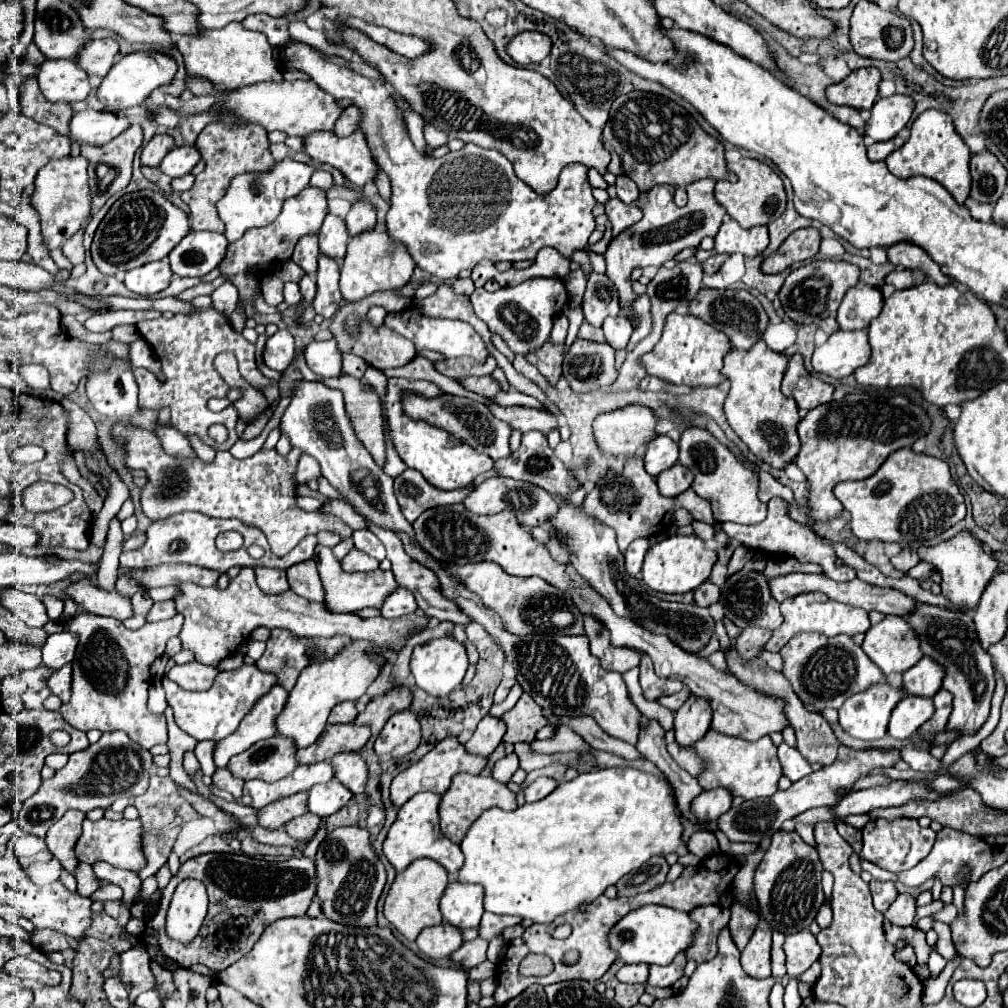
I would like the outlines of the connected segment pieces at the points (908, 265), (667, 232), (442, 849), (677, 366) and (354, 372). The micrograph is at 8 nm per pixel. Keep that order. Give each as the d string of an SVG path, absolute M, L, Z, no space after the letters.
M894 244L894 248L888 250L888 260L896 268L904 270L920 270L926 272L926 276L940 286L940 268L938 264L922 252L922 248L914 248L914 244Z
M704 178L698 182L692 182L688 190L688 204L684 208L678 208L672 200L672 188L670 186L654 186L648 192L640 192L636 204L644 212L642 220L614 236L604 252L606 260L606 276L614 282L618 296L620 296L620 308L624 314L628 312L628 304L636 298L636 294L630 288L630 272L638 266L662 266L664 262L672 260L676 254L680 254L684 248L696 248L702 238L716 236L722 218L726 210L716 204L714 200L714 180Z
M420 792L420 794L412 796L404 806L400 806L398 818L390 826L388 836L384 840L384 848L382 848L384 856L396 868L396 872L402 872L418 858L436 860L438 864L442 864L446 868L448 874L458 872L458 868L462 866L462 850L458 848L458 844L454 844L446 836L442 836L442 832L438 828L438 802L440 802L438 794Z
M668 314L664 332L660 342L654 346L652 352L646 352L640 356L642 368L648 372L648 376L658 376L672 384L684 384L690 388L696 386L712 386L712 384L694 384L694 382L724 382L722 370L722 358L728 352L728 336L710 328L706 322L698 320L696 316L680 316L680 314Z
M344 354L344 374L354 376L354 378L362 378L368 366L361 357L354 354Z

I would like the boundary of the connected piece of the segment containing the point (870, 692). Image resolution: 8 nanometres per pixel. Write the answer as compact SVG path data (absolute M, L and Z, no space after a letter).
M874 684L866 692L850 696L838 710L842 730L858 740L880 740L886 734L886 724L892 708L902 698L902 692L890 684Z

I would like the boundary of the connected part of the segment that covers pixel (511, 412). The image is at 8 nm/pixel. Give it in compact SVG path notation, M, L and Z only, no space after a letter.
M486 398L488 400L488 408L490 412L508 422L514 430L522 430L522 432L528 432L528 430L540 430L540 432L550 432L552 428L558 426L556 422L556 416L550 414L550 412L542 412L542 410L536 410L536 408L524 408L524 406L500 406L496 404L492 398Z

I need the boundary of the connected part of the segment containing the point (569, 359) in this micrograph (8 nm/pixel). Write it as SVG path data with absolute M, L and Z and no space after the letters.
M576 340L564 356L564 376L574 392L588 392L618 378L614 368L614 348L590 340Z

